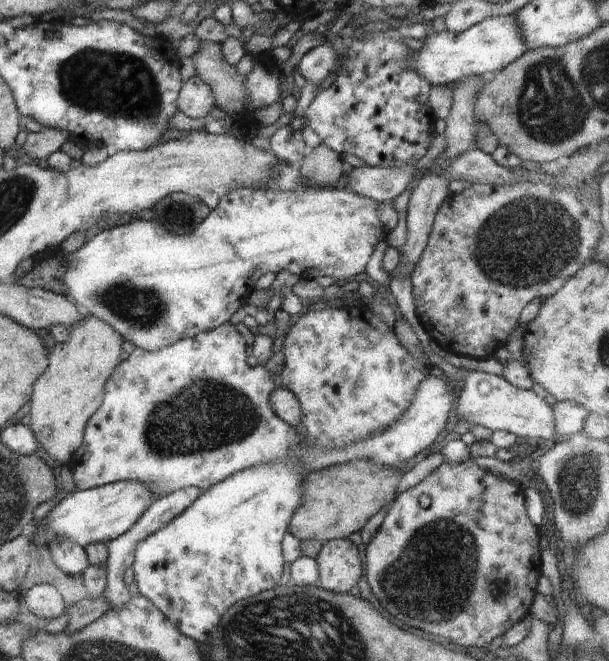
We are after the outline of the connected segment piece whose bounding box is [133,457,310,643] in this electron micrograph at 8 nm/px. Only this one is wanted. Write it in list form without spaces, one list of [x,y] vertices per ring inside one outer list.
[[[287,457],[279,462],[262,464],[257,468],[250,468],[241,472],[236,472],[223,482],[214,484],[210,489],[207,489],[203,494],[189,507],[176,516],[165,528],[158,530],[156,533],[148,536],[143,542],[139,542],[137,550],[134,552],[134,571],[135,581],[133,585],[134,591],[150,600],[156,609],[167,618],[167,620],[183,635],[196,643],[208,642],[208,634],[217,626],[219,619],[241,599],[254,597],[256,594],[266,590],[266,588],[274,588],[279,584],[282,576],[285,561],[281,552],[281,543],[283,537],[287,534],[287,529],[294,515],[294,512],[303,503],[303,478],[310,471],[304,471],[303,465],[299,457]]]

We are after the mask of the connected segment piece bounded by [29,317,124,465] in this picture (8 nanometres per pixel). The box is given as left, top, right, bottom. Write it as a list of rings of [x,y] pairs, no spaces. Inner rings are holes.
[[[84,317],[79,324],[73,326],[69,330],[68,341],[57,343],[50,350],[48,367],[32,386],[30,400],[29,414],[32,415],[32,422],[29,428],[35,435],[42,454],[48,454],[61,465],[67,465],[74,452],[82,445],[86,424],[102,405],[104,384],[121,362],[120,353],[124,341],[108,324],[93,317]]]

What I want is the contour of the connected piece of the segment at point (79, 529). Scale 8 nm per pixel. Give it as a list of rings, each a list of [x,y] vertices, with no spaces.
[[[137,481],[111,483],[102,487],[78,490],[74,494],[63,493],[63,498],[42,520],[38,520],[35,535],[43,533],[48,544],[53,539],[69,539],[80,547],[104,543],[125,534],[153,504],[156,496],[151,489]]]

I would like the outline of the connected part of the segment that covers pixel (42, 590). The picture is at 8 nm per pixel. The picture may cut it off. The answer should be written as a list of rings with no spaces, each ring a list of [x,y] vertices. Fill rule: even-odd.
[[[39,583],[20,597],[25,611],[42,619],[59,618],[66,610],[63,598],[50,583]]]

